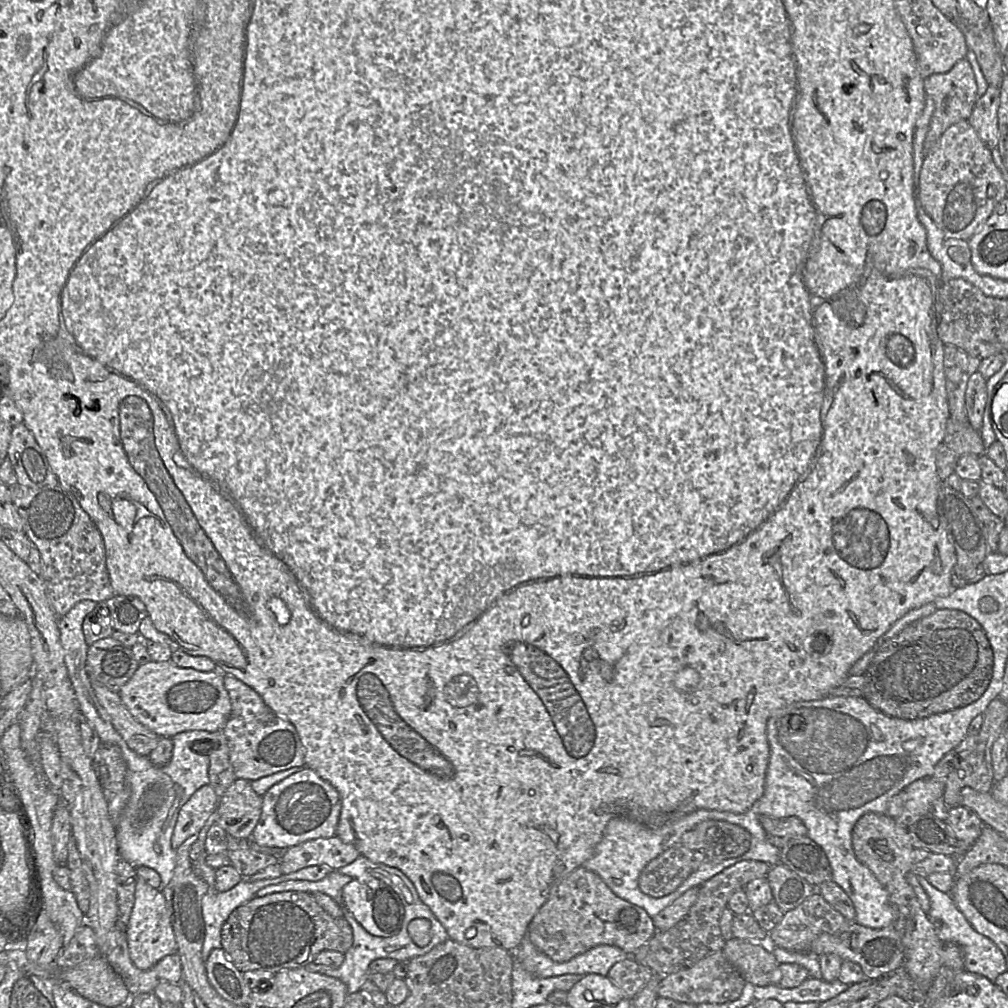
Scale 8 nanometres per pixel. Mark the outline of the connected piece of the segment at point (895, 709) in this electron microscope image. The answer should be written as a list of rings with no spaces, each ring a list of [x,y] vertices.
[[[940,609],[887,641],[865,674],[864,698],[876,710],[914,720],[949,712],[979,700],[993,676],[994,653],[982,626],[961,610]]]

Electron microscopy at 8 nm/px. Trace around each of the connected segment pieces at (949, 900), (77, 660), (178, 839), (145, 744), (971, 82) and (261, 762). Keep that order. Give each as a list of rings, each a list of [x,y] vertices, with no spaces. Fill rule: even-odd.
[[[918,876],[919,883],[930,900],[928,916],[939,929],[943,941],[950,941],[959,945],[964,955],[964,969],[980,974],[994,982],[1003,972],[1007,971],[1007,963],[1000,948],[987,936],[976,931],[959,910],[951,893],[945,893],[928,882],[927,877]]]
[[[91,600],[80,601],[66,615],[57,619],[60,642],[64,650],[64,663],[69,678],[74,678],[76,671],[82,671],[85,667],[89,646],[85,641],[82,623],[85,616],[97,605]]]
[[[205,785],[199,788],[181,807],[171,838],[171,846],[177,849],[187,838],[198,835],[214,814],[219,797],[214,789]]]
[[[91,680],[90,683],[95,698],[103,707],[110,723],[128,747],[140,756],[149,756],[157,746],[160,737],[132,716],[118,693],[94,684]]]
[[[966,58],[959,60],[949,71],[932,74],[924,79],[927,97],[934,101],[934,112],[924,140],[924,156],[940,136],[953,124],[968,121],[977,100],[977,83],[971,64]]]
[[[225,675],[224,687],[231,702],[229,718],[221,732],[227,740],[229,760],[236,779],[255,781],[295,767],[304,767],[305,749],[295,727],[277,716],[257,692]]]

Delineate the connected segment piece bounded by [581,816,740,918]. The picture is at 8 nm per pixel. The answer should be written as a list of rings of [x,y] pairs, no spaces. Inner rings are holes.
[[[618,816],[613,817],[606,825],[603,836],[595,846],[592,856],[584,861],[581,866],[598,874],[615,895],[645,909],[653,918],[686,890],[692,887],[700,887],[716,874],[733,866],[734,862],[740,861],[739,856],[718,863],[705,864],[690,874],[674,891],[662,897],[652,897],[641,891],[638,885],[638,878],[644,867],[651,860],[679,842],[681,838],[695,826],[707,820],[718,821],[716,818],[701,819],[687,829],[684,829],[681,833],[674,834],[674,831],[667,831],[663,829],[661,825],[647,826],[634,819]],[[675,837],[679,838],[676,842]]]

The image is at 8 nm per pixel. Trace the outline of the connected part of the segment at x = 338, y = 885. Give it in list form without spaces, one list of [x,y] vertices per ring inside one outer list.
[[[333,869],[332,872],[318,881],[286,880],[266,886],[257,892],[255,897],[283,891],[322,892],[334,899],[344,914],[349,911],[344,904],[342,891],[344,886],[352,880],[352,877]]]

